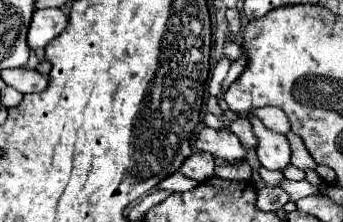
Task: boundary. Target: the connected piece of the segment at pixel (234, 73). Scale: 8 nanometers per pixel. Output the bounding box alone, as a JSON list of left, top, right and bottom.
[221,57,247,91]

